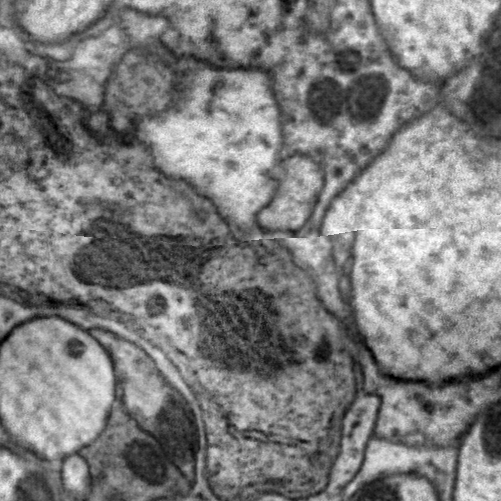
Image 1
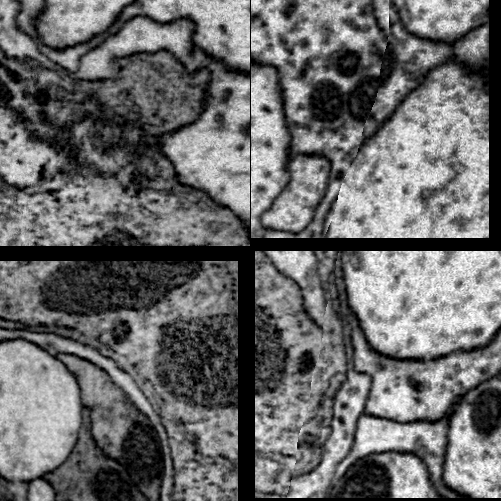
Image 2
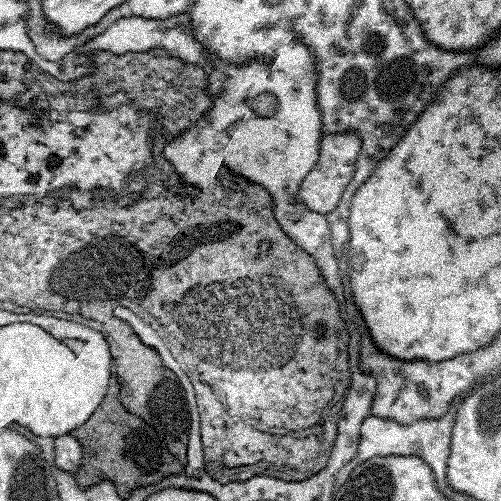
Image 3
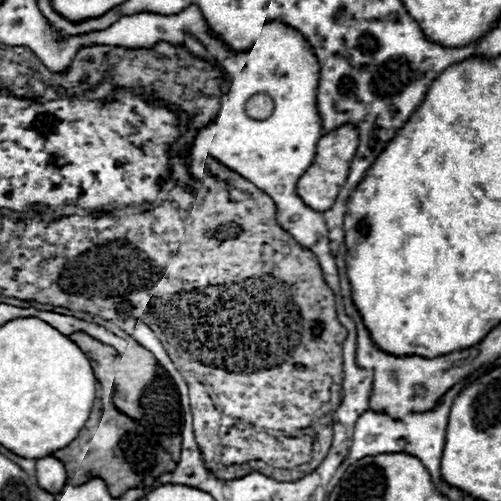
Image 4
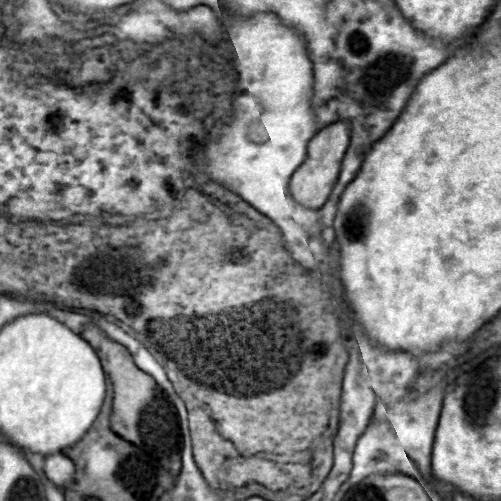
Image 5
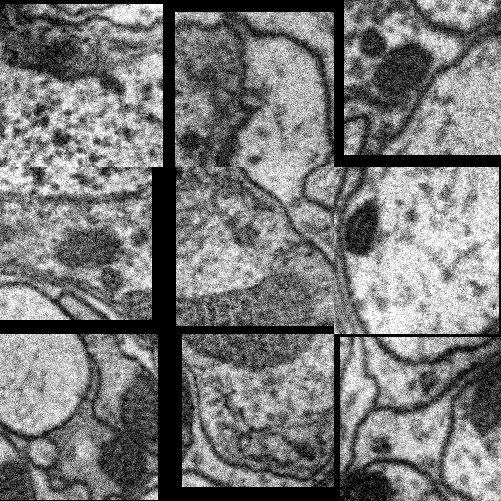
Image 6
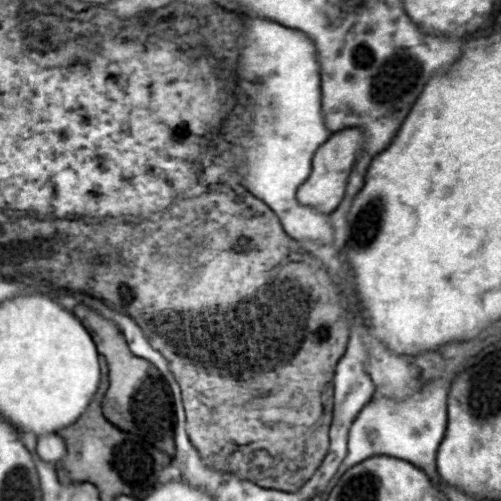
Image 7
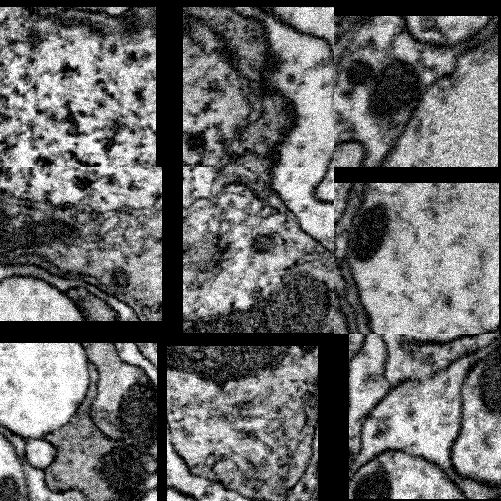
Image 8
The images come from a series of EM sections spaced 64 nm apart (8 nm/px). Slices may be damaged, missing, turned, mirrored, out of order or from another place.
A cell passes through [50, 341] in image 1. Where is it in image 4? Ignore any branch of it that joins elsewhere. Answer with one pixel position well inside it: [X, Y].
[34, 387]

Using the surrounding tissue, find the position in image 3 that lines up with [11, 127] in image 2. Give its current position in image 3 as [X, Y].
[4, 128]

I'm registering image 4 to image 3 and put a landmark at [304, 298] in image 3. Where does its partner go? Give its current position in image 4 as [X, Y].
[298, 299]

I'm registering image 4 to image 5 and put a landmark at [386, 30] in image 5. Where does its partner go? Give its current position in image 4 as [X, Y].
[396, 30]

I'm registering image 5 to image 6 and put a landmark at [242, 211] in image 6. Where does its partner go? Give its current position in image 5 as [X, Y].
[239, 231]

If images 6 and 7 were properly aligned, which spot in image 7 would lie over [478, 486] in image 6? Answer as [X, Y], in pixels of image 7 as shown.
[473, 483]

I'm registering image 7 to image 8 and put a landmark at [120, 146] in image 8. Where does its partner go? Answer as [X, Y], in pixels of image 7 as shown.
[131, 140]

